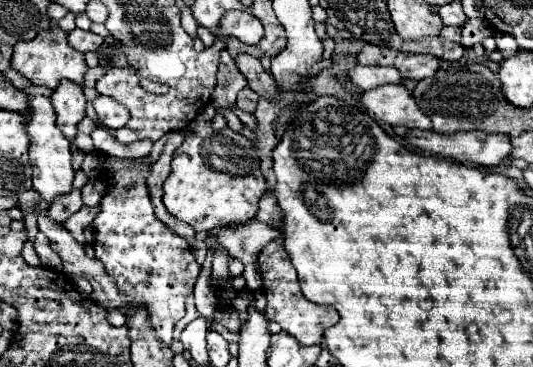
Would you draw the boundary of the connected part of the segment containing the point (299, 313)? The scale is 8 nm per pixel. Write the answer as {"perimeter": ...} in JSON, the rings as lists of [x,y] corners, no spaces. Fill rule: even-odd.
{"perimeter":[[[283,237],[275,239],[261,251],[259,255],[259,273],[263,279],[263,293],[267,297],[267,317],[271,321],[277,321],[283,331],[293,335],[301,345],[317,345],[323,341],[323,329],[333,327],[339,321],[339,315],[333,307],[329,305],[317,305],[311,303],[303,297],[299,281],[297,281],[297,271],[289,259],[289,253],[283,247]]]}

